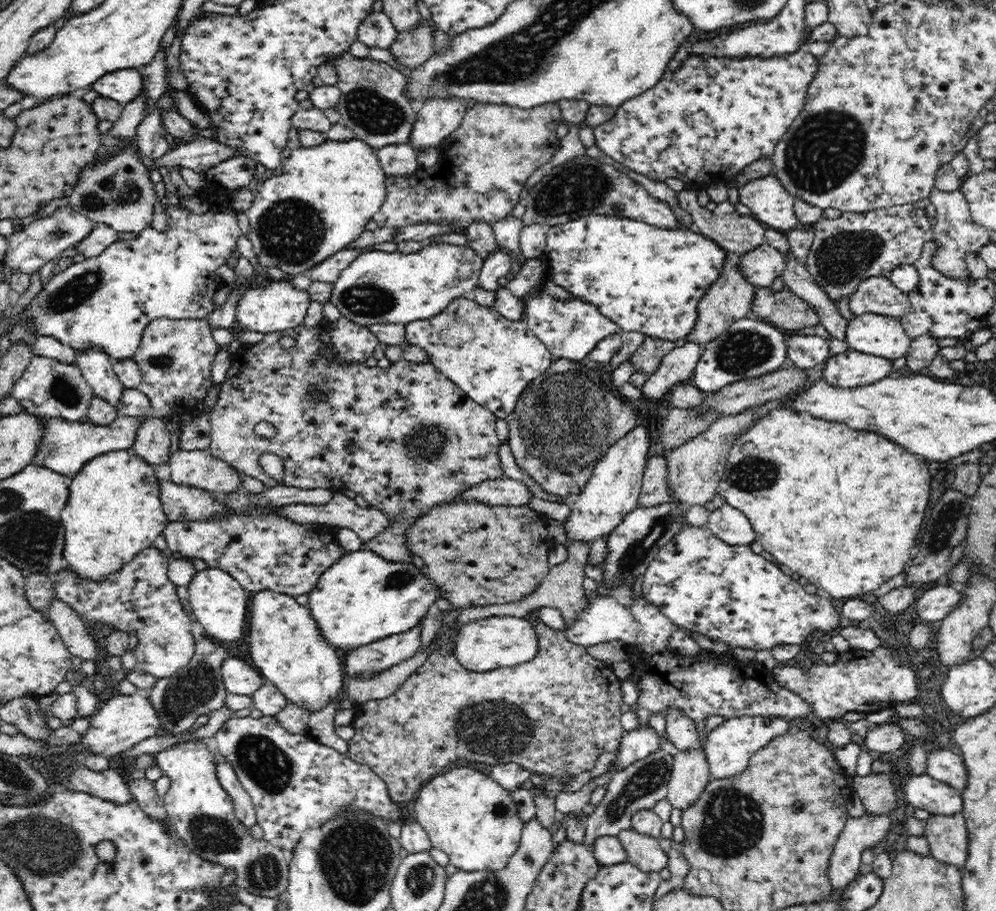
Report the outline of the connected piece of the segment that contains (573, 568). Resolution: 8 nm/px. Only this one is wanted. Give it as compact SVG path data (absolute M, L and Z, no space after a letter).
M576 542L568 544L566 561L551 566L548 574L544 580L537 586L534 592L528 596L517 600L516 602L507 602L502 604L466 607L459 609L455 626L462 626L469 622L476 622L483 618L490 618L491 616L518 616L524 617L535 608L540 607L554 607L560 611L562 615L565 628L574 626L574 622L582 616L582 612L588 608L588 599L586 599L586 592L582 585L583 578L585 577L584 568L587 565L587 558L589 553L588 542Z

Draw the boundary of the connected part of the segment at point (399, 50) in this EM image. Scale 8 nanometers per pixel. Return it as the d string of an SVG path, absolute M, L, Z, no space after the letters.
M422 21L414 29L400 32L388 50L400 64L413 69L434 53L434 35L435 28Z

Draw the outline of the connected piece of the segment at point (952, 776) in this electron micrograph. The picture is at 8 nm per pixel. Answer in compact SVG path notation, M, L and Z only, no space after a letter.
M932 747L927 762L926 774L958 790L964 790L968 774L964 761L958 754L944 748Z

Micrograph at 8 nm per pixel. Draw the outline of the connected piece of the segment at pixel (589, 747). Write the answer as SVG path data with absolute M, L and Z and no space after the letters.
M539 622L534 626L535 635L538 637L538 652L529 661L524 664L517 664L513 667L507 666L495 668L488 672L470 672L461 667L457 662L455 654L451 649L438 649L428 654L428 658L424 664L417 668L390 696L382 700L369 700L365 703L357 704L354 708L355 718L352 729L355 731L354 737L348 742L349 750L346 754L352 760L358 761L360 764L373 767L373 772L381 777L389 789L390 798L395 802L406 802L417 796L419 789L431 780L432 776L438 776L438 772L443 769L450 768L452 762L458 760L468 760L474 762L482 762L488 766L506 764L514 762L531 773L538 773L541 776L555 776L561 774L561 777L567 773L577 773L591 771L594 768L596 759L604 753L613 752L621 746L621 740L625 731L620 724L622 719L622 683L614 674L612 666L594 658L587 650L566 636L564 630L550 628L550 625Z

